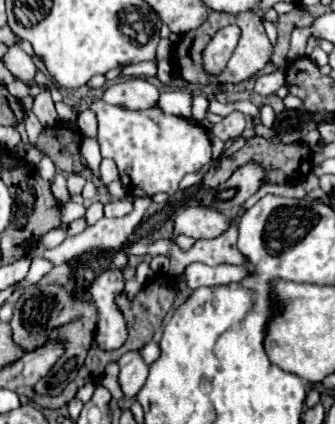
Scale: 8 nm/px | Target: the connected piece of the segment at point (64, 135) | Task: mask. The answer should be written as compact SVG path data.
M70 126L46 128L36 142L36 148L52 158L54 166L64 174L74 174L84 170L78 160L80 134Z

